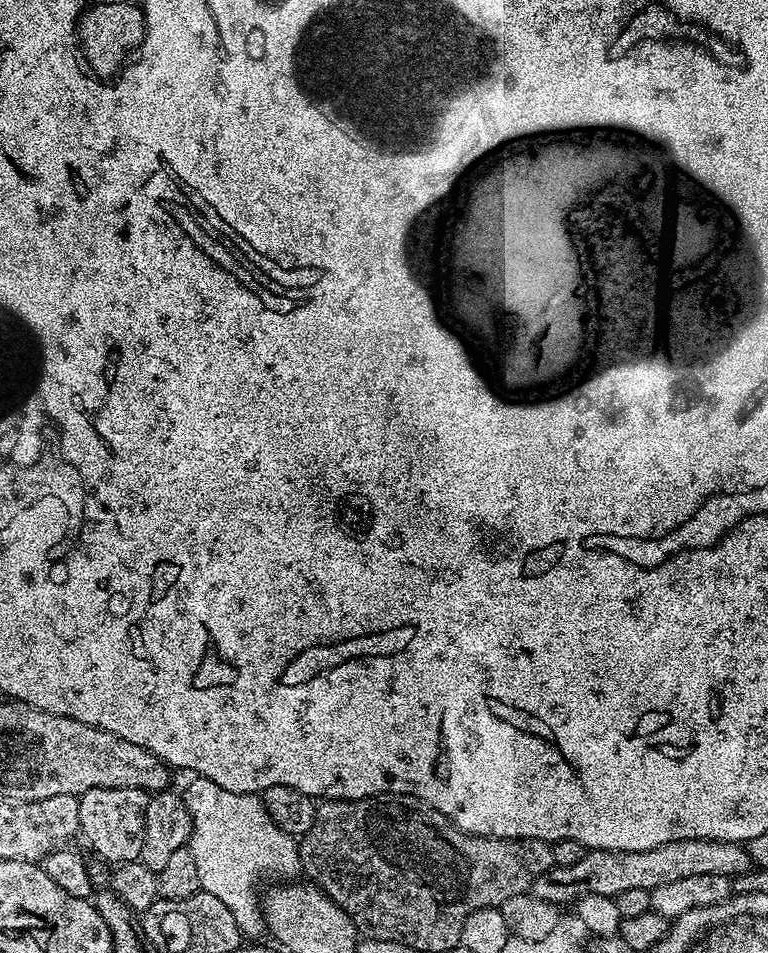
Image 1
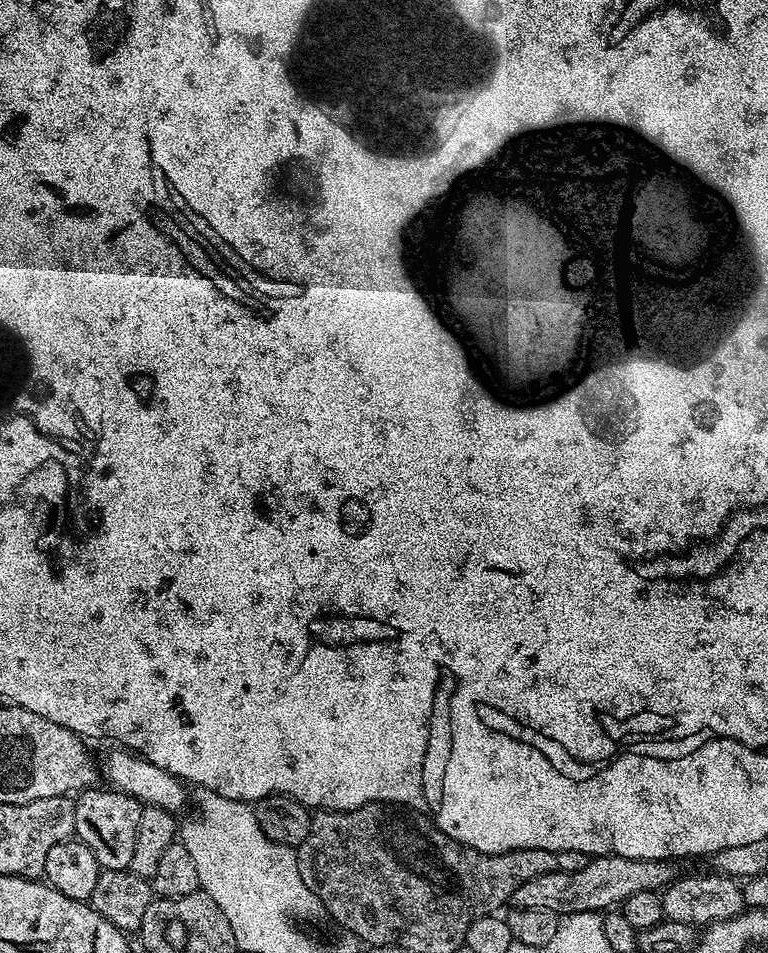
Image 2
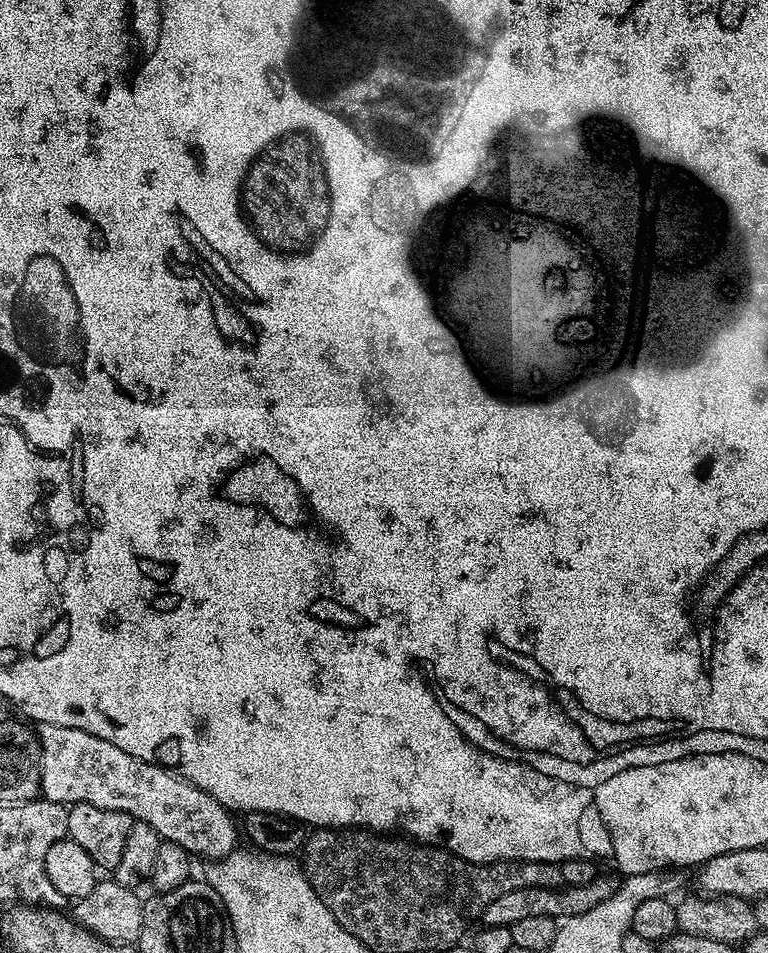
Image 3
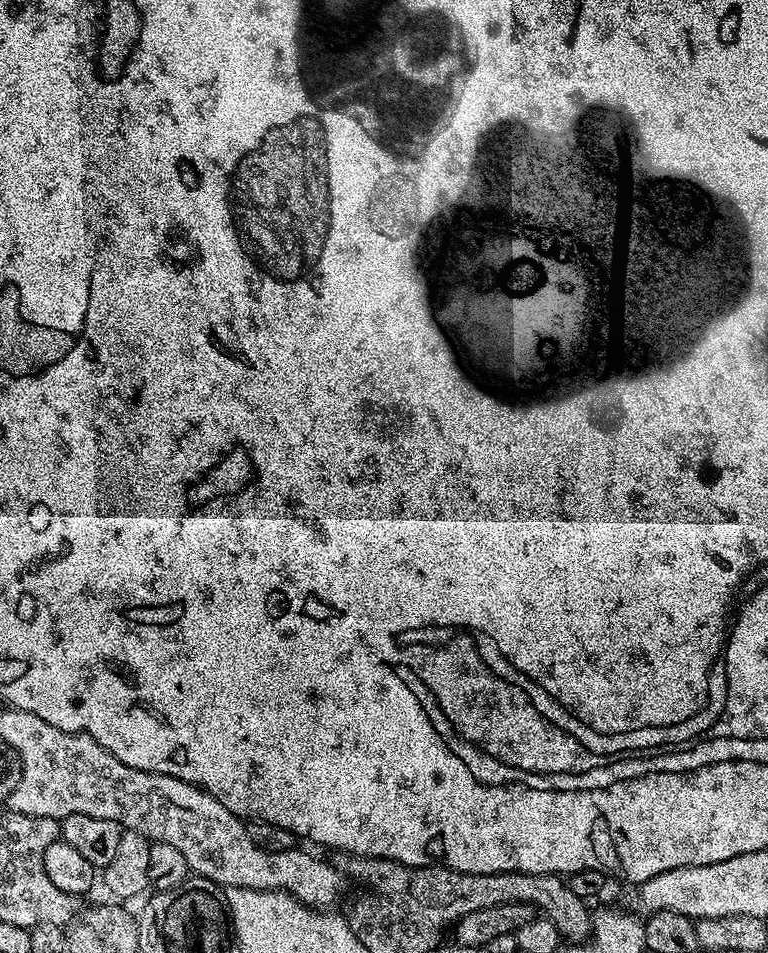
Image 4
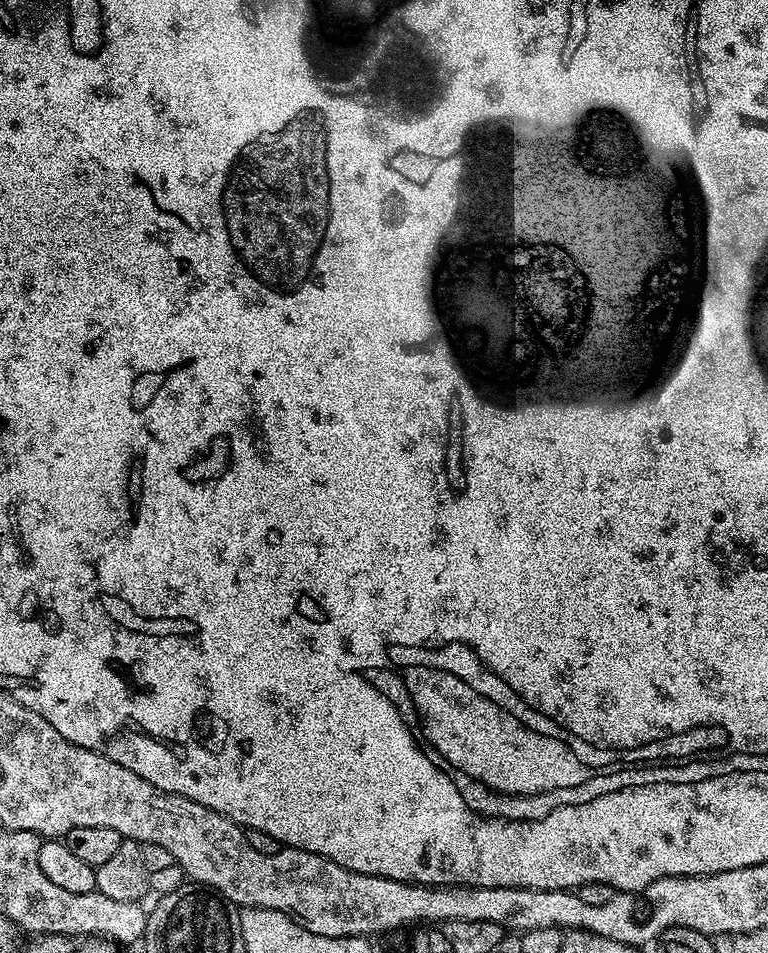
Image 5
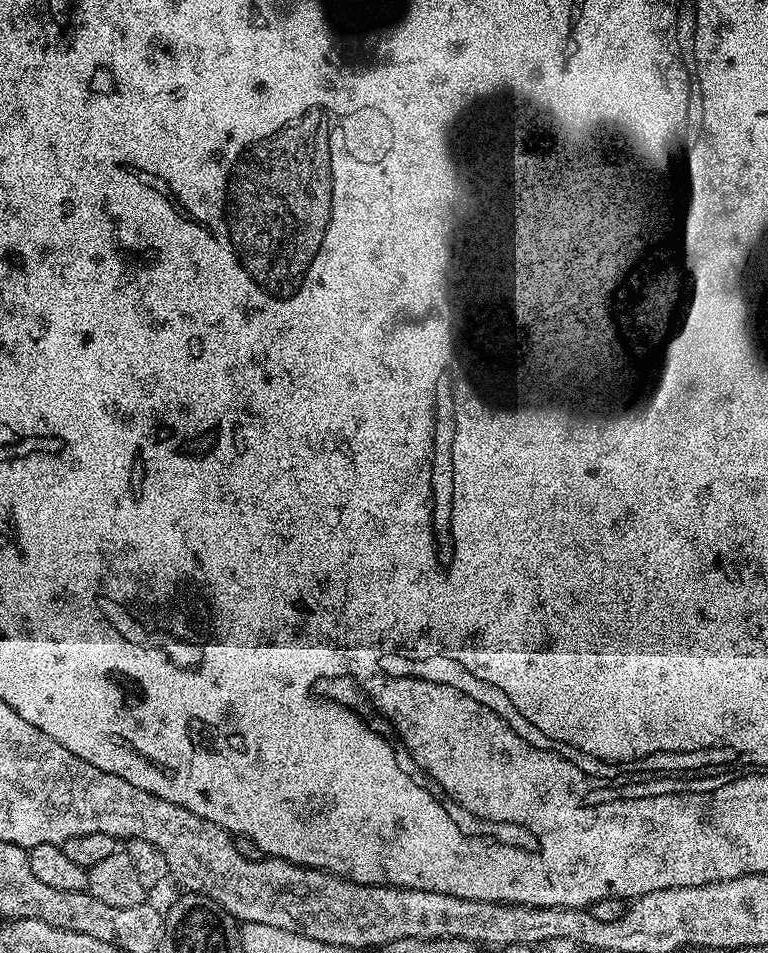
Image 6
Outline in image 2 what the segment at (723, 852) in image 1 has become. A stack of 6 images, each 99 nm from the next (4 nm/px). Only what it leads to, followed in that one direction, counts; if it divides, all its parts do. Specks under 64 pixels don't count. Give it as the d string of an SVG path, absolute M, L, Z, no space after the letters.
M593 856L588 861L583 870L574 870L573 872L547 872L531 876L524 881L522 886L512 889L512 899L510 901L512 908L533 908L534 910L550 910L557 916L563 918L570 914L579 912L603 913L605 910L615 909L630 898L630 894L642 894L642 890L651 892L660 892L668 887L673 880L677 879L677 865L667 860L631 860L621 856Z

